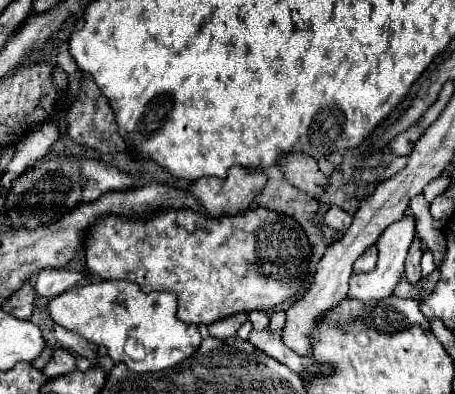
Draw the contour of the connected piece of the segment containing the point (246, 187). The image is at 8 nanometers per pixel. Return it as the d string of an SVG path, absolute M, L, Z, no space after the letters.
M232 166L232 170L228 170L228 178L222 180L216 176L204 176L196 180L190 190L210 216L222 216L250 208L266 182L268 174L264 170Z

